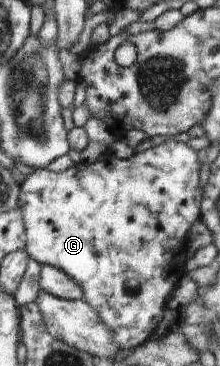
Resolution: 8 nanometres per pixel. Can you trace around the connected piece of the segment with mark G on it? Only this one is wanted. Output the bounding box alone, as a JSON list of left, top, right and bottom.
[18,139,203,349]

